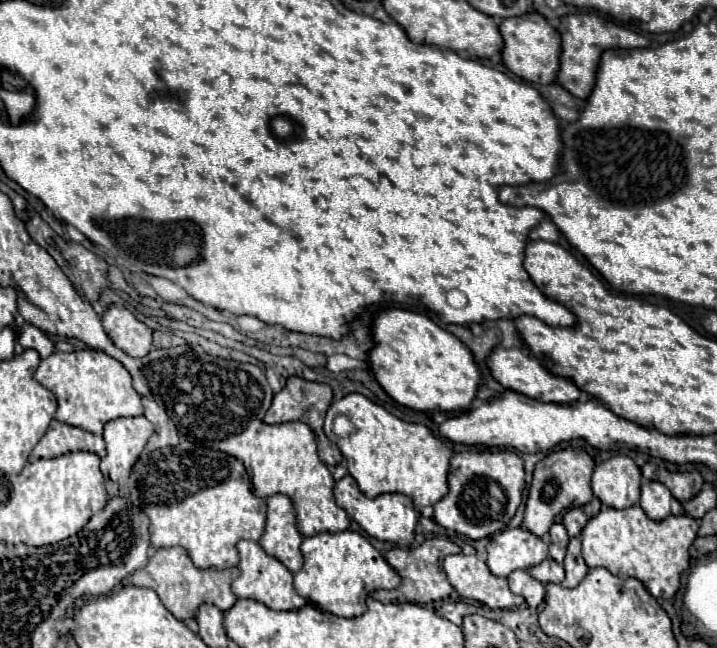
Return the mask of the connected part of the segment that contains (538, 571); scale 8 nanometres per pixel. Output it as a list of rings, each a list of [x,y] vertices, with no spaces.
[[[550,557],[546,561],[534,565],[532,569],[528,569],[528,573],[542,585],[564,581],[564,567],[560,563],[556,563],[554,559],[550,559]]]

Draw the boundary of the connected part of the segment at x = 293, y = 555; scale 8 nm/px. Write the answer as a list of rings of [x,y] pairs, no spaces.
[[[272,495],[266,499],[266,503],[268,503],[266,529],[258,543],[288,571],[296,573],[298,569],[302,569],[302,553],[300,553],[302,535],[298,533],[296,527],[294,505],[286,495]]]

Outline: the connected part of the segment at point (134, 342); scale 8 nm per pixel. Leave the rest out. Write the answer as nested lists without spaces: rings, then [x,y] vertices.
[[[112,307],[104,313],[102,327],[112,343],[130,357],[144,357],[152,349],[152,331],[126,309]]]

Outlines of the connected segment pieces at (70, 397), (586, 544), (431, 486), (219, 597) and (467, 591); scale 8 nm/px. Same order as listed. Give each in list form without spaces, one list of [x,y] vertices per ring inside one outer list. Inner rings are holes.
[[[76,349],[72,353],[52,353],[48,359],[40,361],[34,371],[34,379],[54,393],[58,401],[56,419],[60,423],[86,429],[90,433],[102,435],[104,423],[118,417],[142,415],[140,395],[132,389],[132,377],[120,361],[94,349]]]
[[[634,505],[630,509],[612,509],[612,507],[602,507],[600,513],[596,517],[592,517],[588,521],[588,525],[582,529],[582,557],[586,561],[586,565],[590,569],[594,567],[604,567],[608,569],[612,575],[622,577],[622,579],[638,579],[644,583],[646,591],[656,597],[656,599],[670,599],[674,597],[674,593],[680,589],[680,579],[682,575],[688,571],[690,565],[690,555],[688,549],[692,545],[692,541],[696,539],[698,533],[698,521],[686,515],[678,515],[678,517],[668,517],[660,523],[654,523],[646,517],[646,513],[642,511],[640,505]]]
[[[350,393],[330,405],[324,421],[324,433],[342,451],[350,475],[356,479],[366,497],[374,499],[382,493],[402,493],[410,497],[416,511],[420,511],[426,505],[438,503],[446,495],[452,451],[442,439],[436,439],[428,427],[406,423],[364,395]],[[336,415],[346,415],[356,431],[348,437],[334,435],[332,421]]]
[[[170,547],[170,549],[154,551],[148,565],[132,573],[132,585],[154,589],[158,593],[160,601],[168,607],[168,611],[176,619],[186,621],[186,619],[196,619],[198,607],[202,603],[214,605],[220,611],[230,609],[236,603],[236,597],[234,597],[234,593],[230,589],[236,575],[238,575],[238,569],[224,569],[224,571],[218,571],[218,569],[206,569],[206,571],[194,569],[194,565],[190,565],[190,557],[186,557],[184,549]]]
[[[448,555],[442,569],[454,591],[464,599],[480,601],[490,609],[510,609],[524,603],[522,597],[510,593],[506,579],[494,577],[476,555]]]

